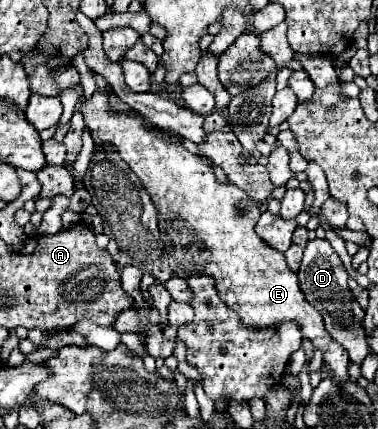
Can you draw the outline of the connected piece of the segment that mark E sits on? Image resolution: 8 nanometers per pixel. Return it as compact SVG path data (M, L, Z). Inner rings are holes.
M97 89L79 109L95 147L107 151L107 145L113 145L147 189L157 211L161 241L173 275L183 279L201 273L211 275L221 299L241 315L245 325L267 327L271 323L297 321L303 337L309 339L315 349L323 351L323 361L331 367L331 373L323 375L331 377L335 383L337 379L349 379L349 357L345 349L329 337L321 313L301 295L297 275L287 267L283 253L267 247L255 233L257 219L261 217L257 203L237 185L219 183L213 167L201 161L199 155L181 151L181 139L175 133L163 139L155 135L155 127L143 117L115 113L109 105L109 91Z

